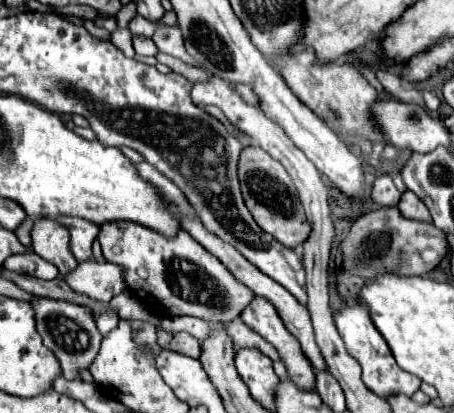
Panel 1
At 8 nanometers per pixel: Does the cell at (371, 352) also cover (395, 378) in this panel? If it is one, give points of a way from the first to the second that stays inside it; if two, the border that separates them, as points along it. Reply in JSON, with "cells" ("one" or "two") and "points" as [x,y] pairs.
{"cells":"one","points":[[383,365]]}

